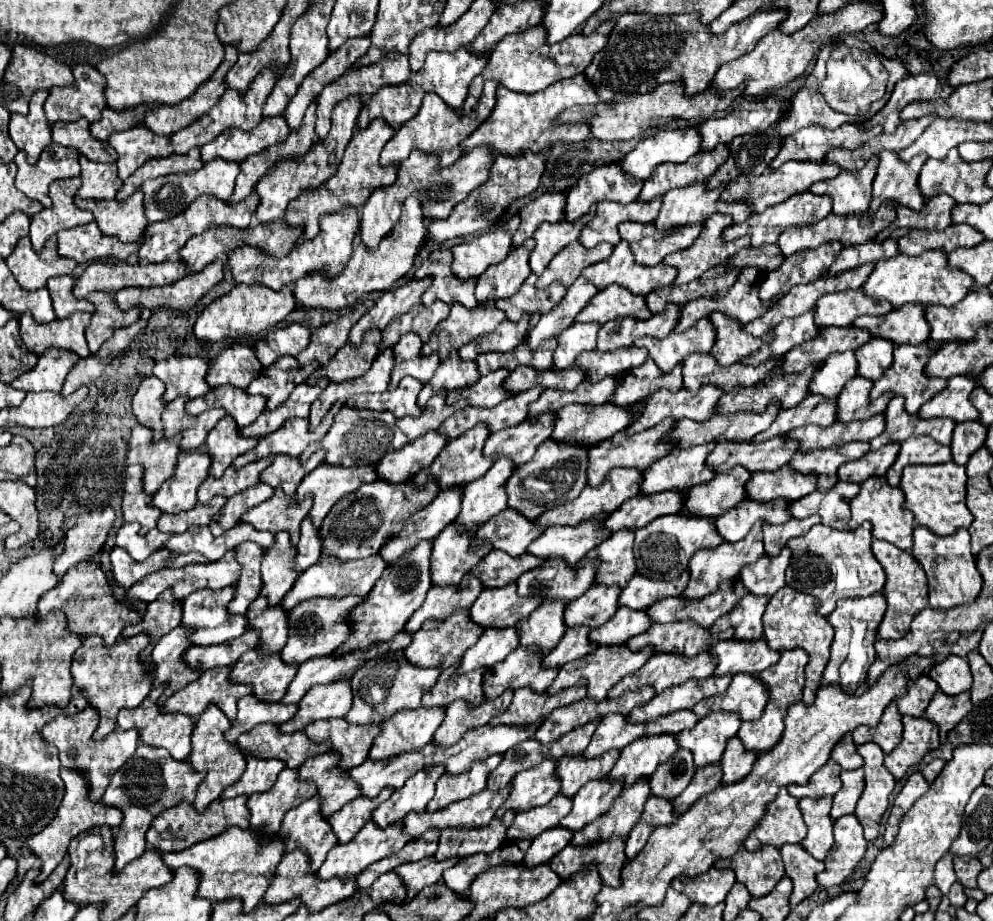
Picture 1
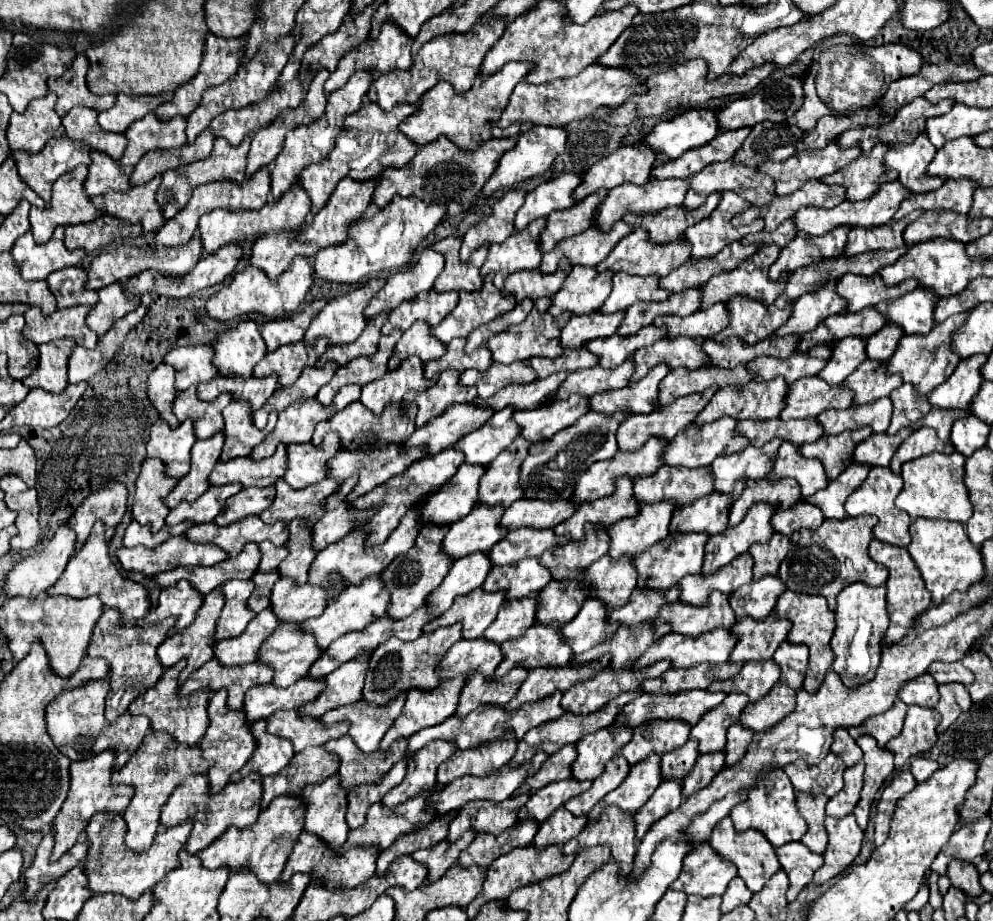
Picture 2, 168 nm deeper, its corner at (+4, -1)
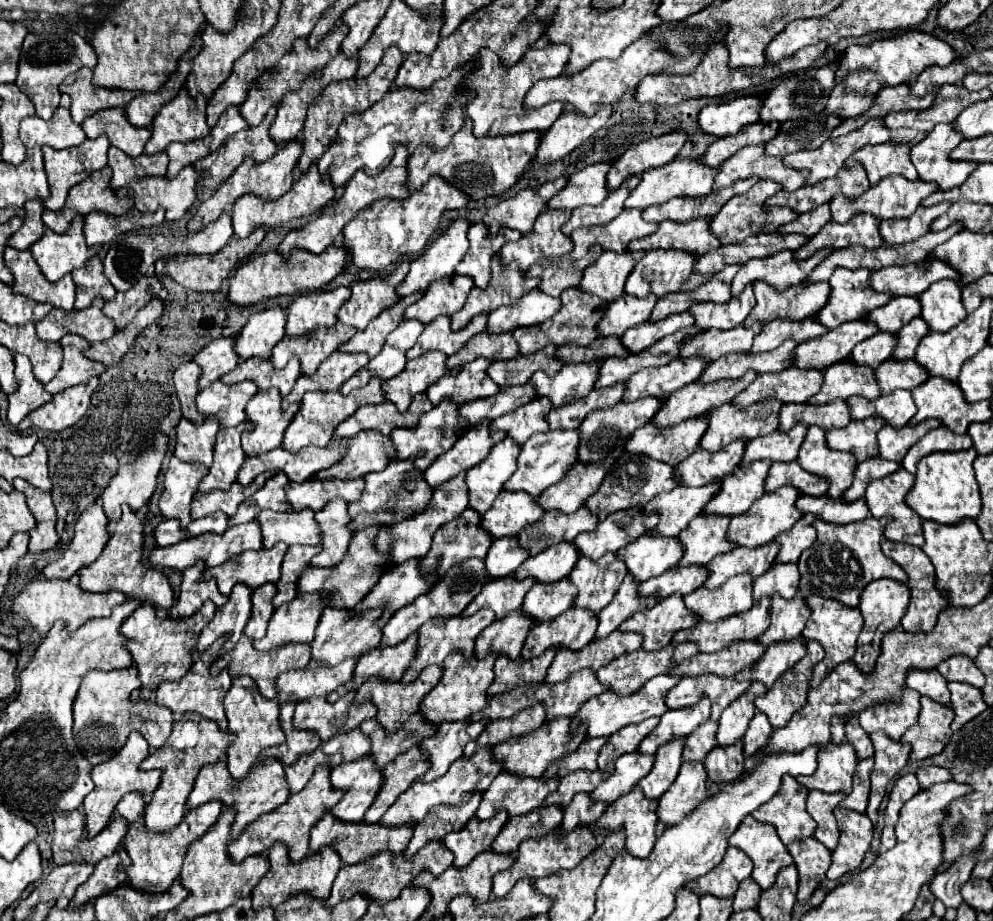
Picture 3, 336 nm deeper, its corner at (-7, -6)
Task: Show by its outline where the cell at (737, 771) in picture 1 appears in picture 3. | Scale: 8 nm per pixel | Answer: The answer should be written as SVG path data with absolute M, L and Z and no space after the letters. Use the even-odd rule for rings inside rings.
M760 711L752 717L750 725L748 725L748 731L744 735L744 757L752 757L754 753L762 751L772 735L772 727L766 719L766 715L762 715Z

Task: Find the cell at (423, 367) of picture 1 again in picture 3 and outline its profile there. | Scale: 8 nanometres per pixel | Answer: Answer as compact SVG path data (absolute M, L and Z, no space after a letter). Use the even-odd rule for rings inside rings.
M476 315L462 331L450 329L450 317L438 317L434 323L428 323L416 345L408 351L408 359L414 359L426 351L442 351L446 355L454 355L470 337L486 329L488 315Z

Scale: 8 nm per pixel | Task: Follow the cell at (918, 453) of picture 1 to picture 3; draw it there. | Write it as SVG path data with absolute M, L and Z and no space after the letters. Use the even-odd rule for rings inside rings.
M940 425L934 431L928 431L914 447L910 447L906 457L902 459L902 465L904 465L906 471L916 473L916 463L922 457L926 457L934 451L960 451L960 449L966 449L966 447L970 447L968 437L954 435L954 431Z

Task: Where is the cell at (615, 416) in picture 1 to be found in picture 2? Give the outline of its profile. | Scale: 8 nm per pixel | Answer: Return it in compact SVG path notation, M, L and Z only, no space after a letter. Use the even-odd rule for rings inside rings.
M667 364L653 366L649 374L635 382L633 386L625 386L623 390L615 392L603 392L589 396L589 410L595 410L599 414L605 414L611 418L611 414L649 414L657 408L657 390L661 380L669 374Z

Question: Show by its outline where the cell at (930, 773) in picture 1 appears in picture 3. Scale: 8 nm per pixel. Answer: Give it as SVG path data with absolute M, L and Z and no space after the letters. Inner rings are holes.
M918 767L916 777L918 777L918 783L920 783L920 789L928 789L934 783L942 783L942 781L952 779L952 775L942 767Z

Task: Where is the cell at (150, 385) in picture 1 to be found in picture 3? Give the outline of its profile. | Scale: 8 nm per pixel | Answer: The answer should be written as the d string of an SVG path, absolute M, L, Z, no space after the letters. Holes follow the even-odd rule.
M194 361L182 363L174 371L174 385L176 385L176 395L182 405L182 415L196 425L204 421L204 415L196 411L196 395L198 395L198 377L200 377L200 367Z

